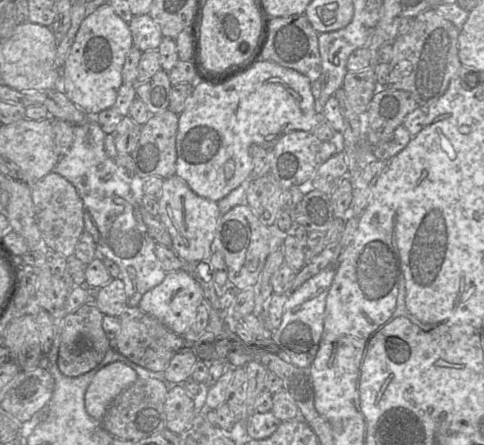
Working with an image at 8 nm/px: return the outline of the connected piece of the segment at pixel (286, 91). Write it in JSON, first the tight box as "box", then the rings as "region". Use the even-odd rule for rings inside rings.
{"box":[175,60,316,202],"region":[[[260,60],[247,72],[222,85],[197,81],[184,110],[179,114],[175,176],[184,180],[198,196],[218,202],[250,178],[253,170],[252,146],[272,148],[283,135],[293,131],[312,132],[316,123],[310,79],[273,61]]]}

